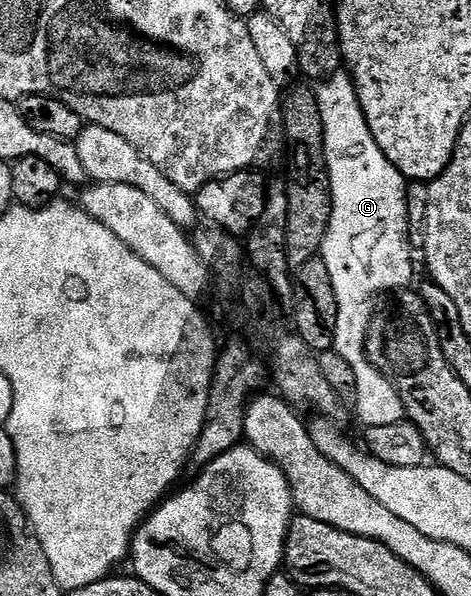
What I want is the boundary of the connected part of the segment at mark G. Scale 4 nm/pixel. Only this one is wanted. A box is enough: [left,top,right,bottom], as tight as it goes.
[316,69,414,427]

